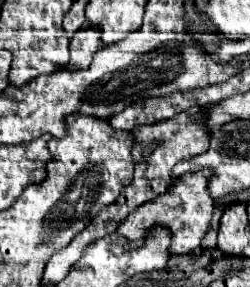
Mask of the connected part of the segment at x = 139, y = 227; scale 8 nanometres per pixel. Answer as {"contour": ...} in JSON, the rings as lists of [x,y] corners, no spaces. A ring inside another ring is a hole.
{"contour":[[[202,168],[198,172],[186,172],[182,174],[180,178],[176,178],[168,190],[160,196],[156,196],[154,200],[150,202],[144,202],[140,204],[120,226],[118,226],[118,232],[122,236],[126,236],[128,240],[128,248],[134,248],[134,246],[140,246],[144,236],[148,234],[148,230],[156,224],[162,224],[162,226],[168,226],[172,232],[174,232],[174,238],[172,238],[172,254],[186,254],[186,252],[192,252],[200,240],[204,238],[204,234],[208,232],[210,228],[210,222],[212,222],[212,212],[214,212],[214,198],[210,196],[210,190],[208,190],[208,182],[210,182],[210,176],[212,176],[212,170],[210,168]]]}

